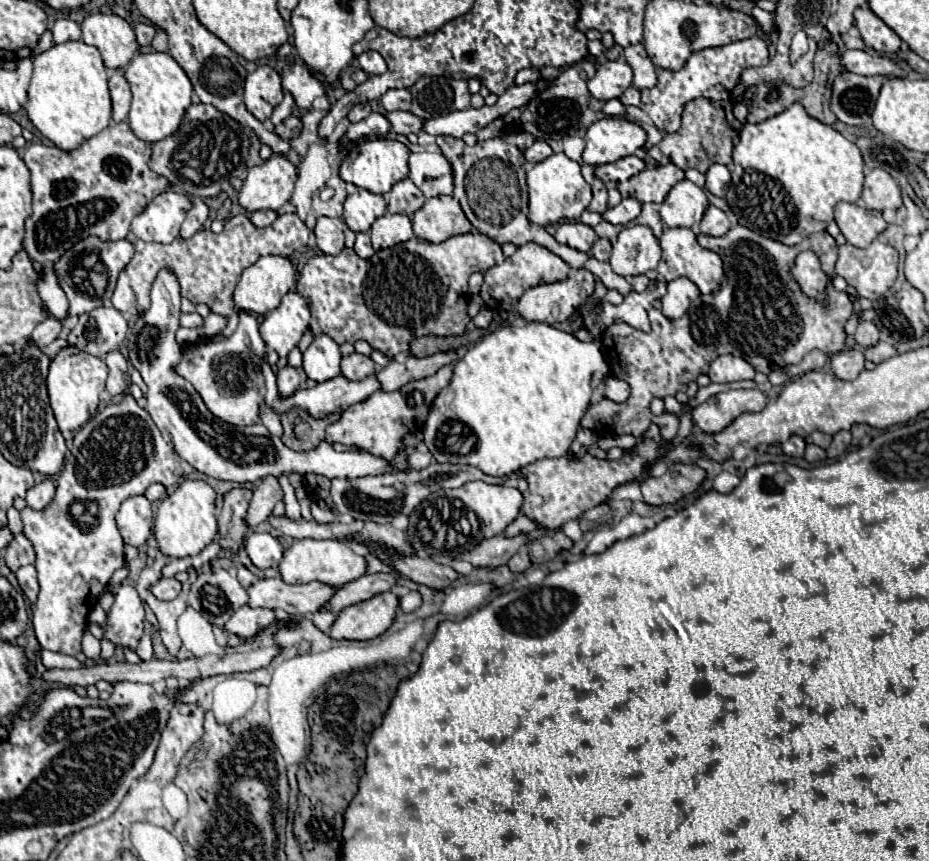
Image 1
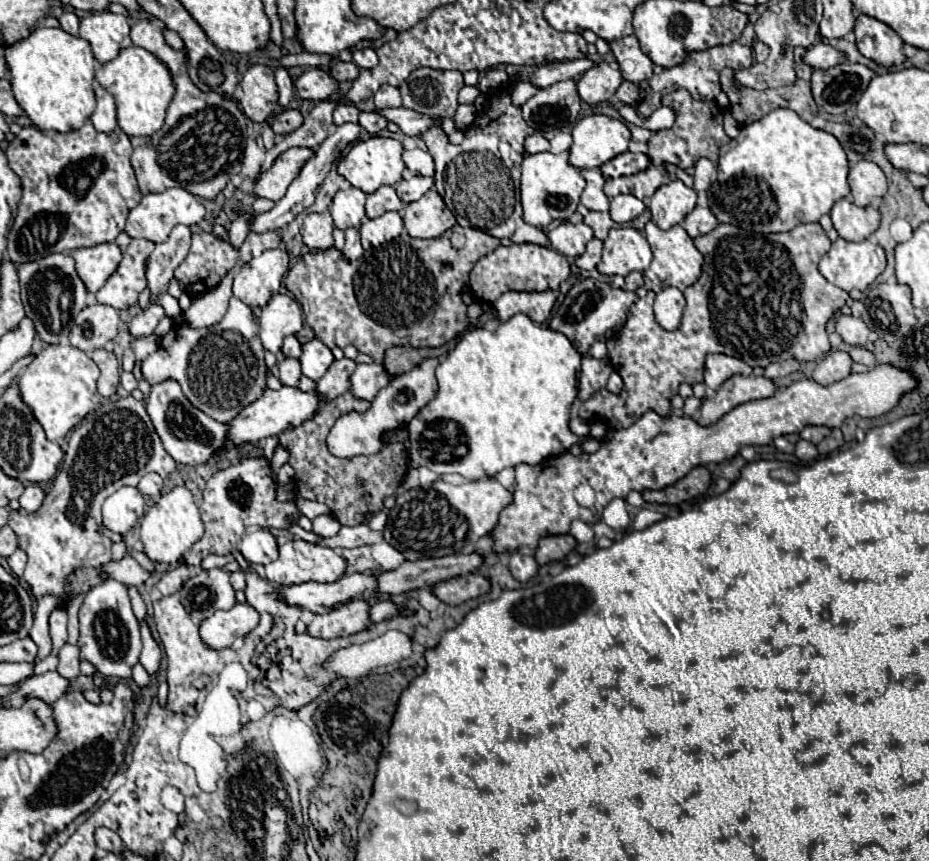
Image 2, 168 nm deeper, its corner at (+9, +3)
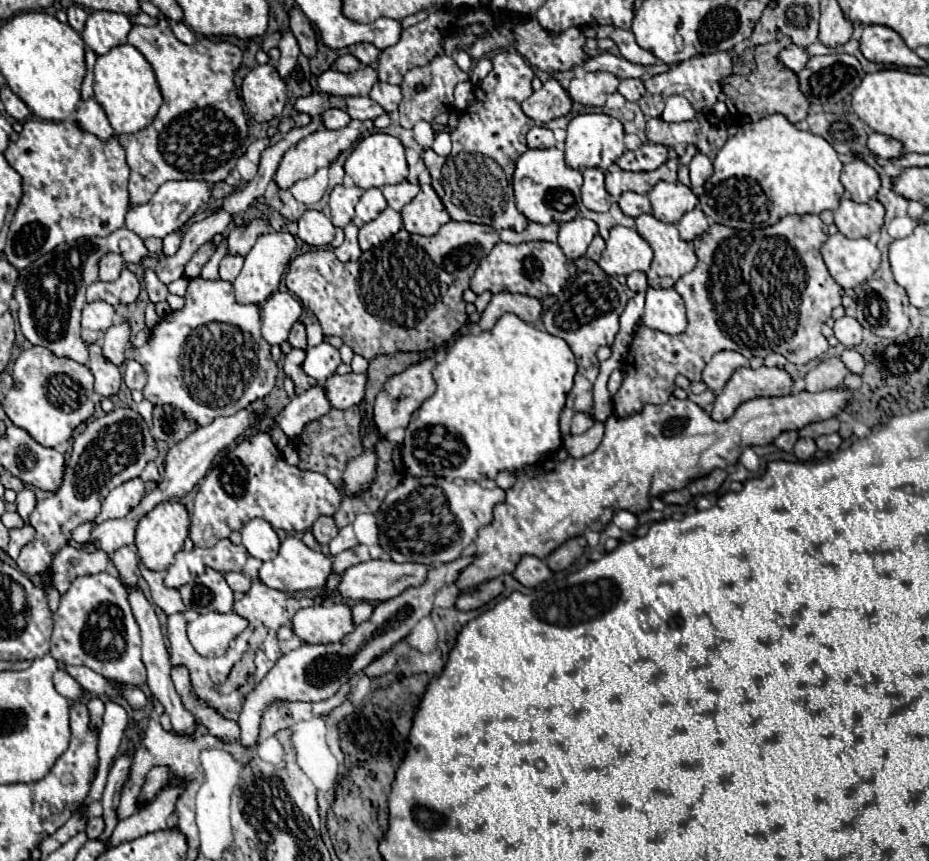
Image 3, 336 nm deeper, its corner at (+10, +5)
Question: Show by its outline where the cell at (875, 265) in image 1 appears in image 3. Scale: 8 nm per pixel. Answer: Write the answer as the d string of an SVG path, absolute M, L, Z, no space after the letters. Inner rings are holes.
M841 233L831 235L821 245L821 255L831 277L843 289L857 287L869 279L881 263L881 253L869 239L853 241Z

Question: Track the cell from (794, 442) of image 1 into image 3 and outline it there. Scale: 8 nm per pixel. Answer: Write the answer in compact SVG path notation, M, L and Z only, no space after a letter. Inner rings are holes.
M785 431L773 441L779 449L783 451L791 451L797 439L799 438L797 431Z

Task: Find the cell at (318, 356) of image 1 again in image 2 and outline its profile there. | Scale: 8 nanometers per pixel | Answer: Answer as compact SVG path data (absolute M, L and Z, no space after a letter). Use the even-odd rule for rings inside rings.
M310 339L308 343L302 345L302 355L300 355L300 365L302 365L302 373L314 381L318 381L328 367L332 365L334 355L332 351L320 341L320 339Z

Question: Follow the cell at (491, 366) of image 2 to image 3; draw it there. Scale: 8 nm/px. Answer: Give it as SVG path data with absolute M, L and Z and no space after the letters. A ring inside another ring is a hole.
M505 313L497 325L491 331L484 331L476 323L471 324L473 330L468 334L460 336L454 343L444 350L437 351L434 355L436 362L433 369L433 379L436 383L436 391L433 397L429 397L411 417L411 423L405 429L405 441L403 441L403 463L407 467L407 473L413 477L425 477L425 475L439 475L439 477L449 477L449 479L473 479L479 481L483 477L495 479L497 473L501 471L517 471L523 465L533 465L535 461L539 461L539 457L543 457L549 451L557 451L561 447L561 431L559 431L559 415L565 407L565 391L571 391L573 387L573 377L577 373L577 365L575 365L575 357L569 349L569 345L559 339L549 335L547 331L539 331L533 325L521 321L517 315L513 313Z

